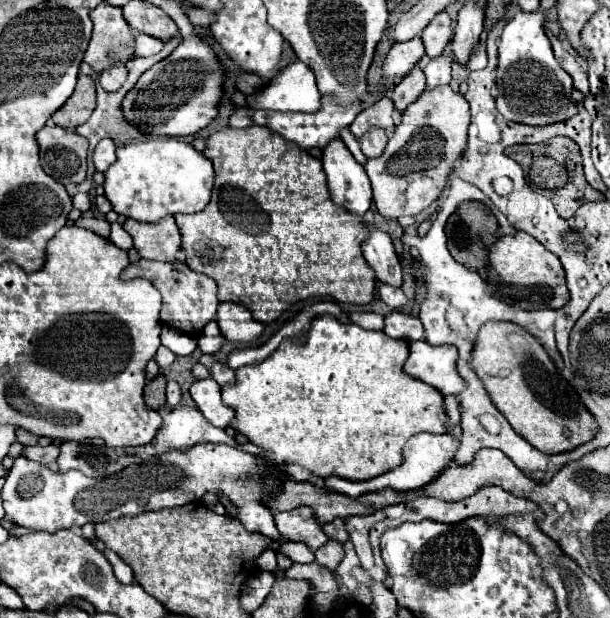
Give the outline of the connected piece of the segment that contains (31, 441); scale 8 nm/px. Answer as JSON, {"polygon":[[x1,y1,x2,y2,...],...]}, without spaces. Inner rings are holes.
{"polygon":[[18,429,18,441,26,447,26,445,50,445,52,441,50,439,44,439,44,437,36,437,36,435,32,435,32,433,28,433,28,431,24,431,24,429]]}

